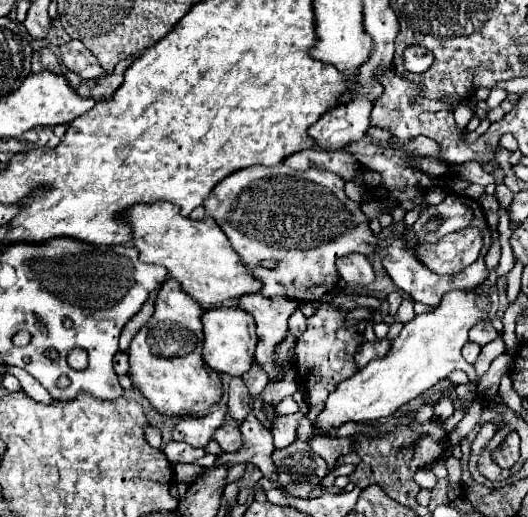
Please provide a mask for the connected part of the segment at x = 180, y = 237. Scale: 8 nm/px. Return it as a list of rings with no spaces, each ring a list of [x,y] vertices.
[[[153,203],[127,209],[123,219],[133,227],[133,243],[139,249],[139,261],[167,267],[169,275],[181,283],[183,291],[203,307],[211,309],[227,299],[251,295],[261,289],[259,279],[247,271],[241,257],[211,217],[193,221],[183,217],[173,203]]]

